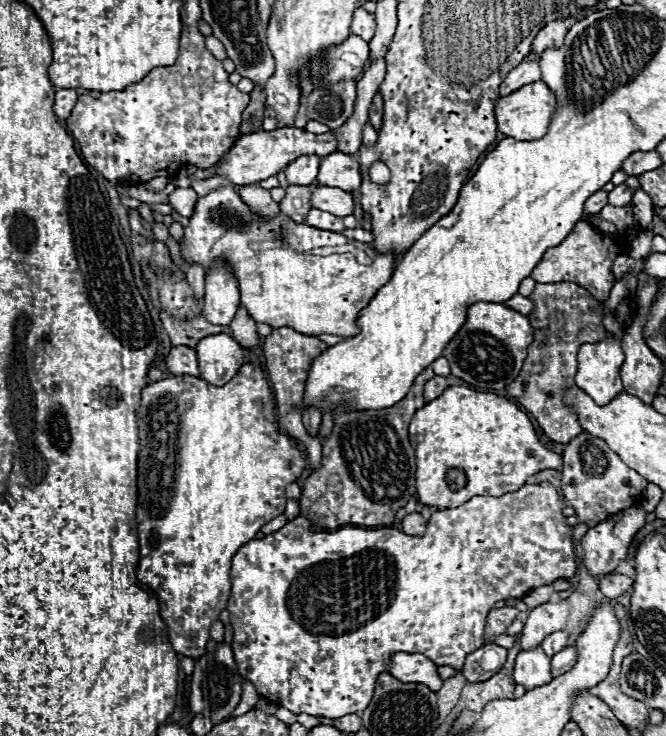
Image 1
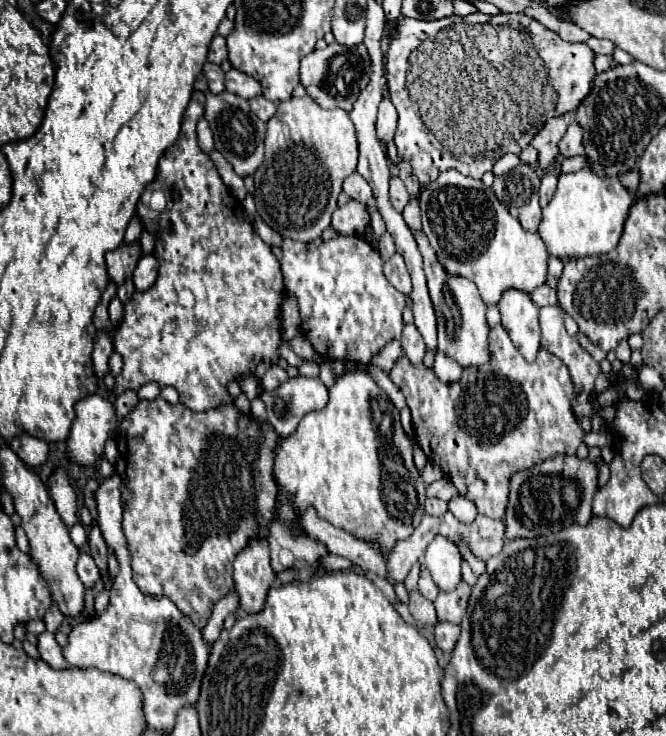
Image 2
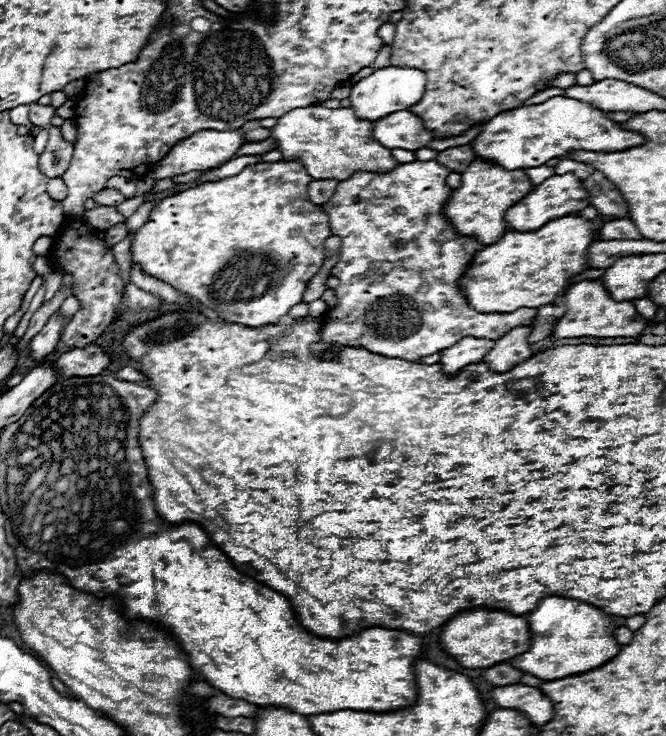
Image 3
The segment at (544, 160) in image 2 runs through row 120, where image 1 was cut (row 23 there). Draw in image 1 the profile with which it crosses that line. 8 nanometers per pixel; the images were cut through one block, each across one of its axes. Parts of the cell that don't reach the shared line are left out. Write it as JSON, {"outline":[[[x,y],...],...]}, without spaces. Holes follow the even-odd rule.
{"outline":[[[558,18],[550,24],[546,24],[534,38],[532,42],[532,50],[536,54],[542,54],[544,48],[558,48],[560,44],[564,44],[564,36],[568,32],[568,26],[566,26],[566,18]]]}

